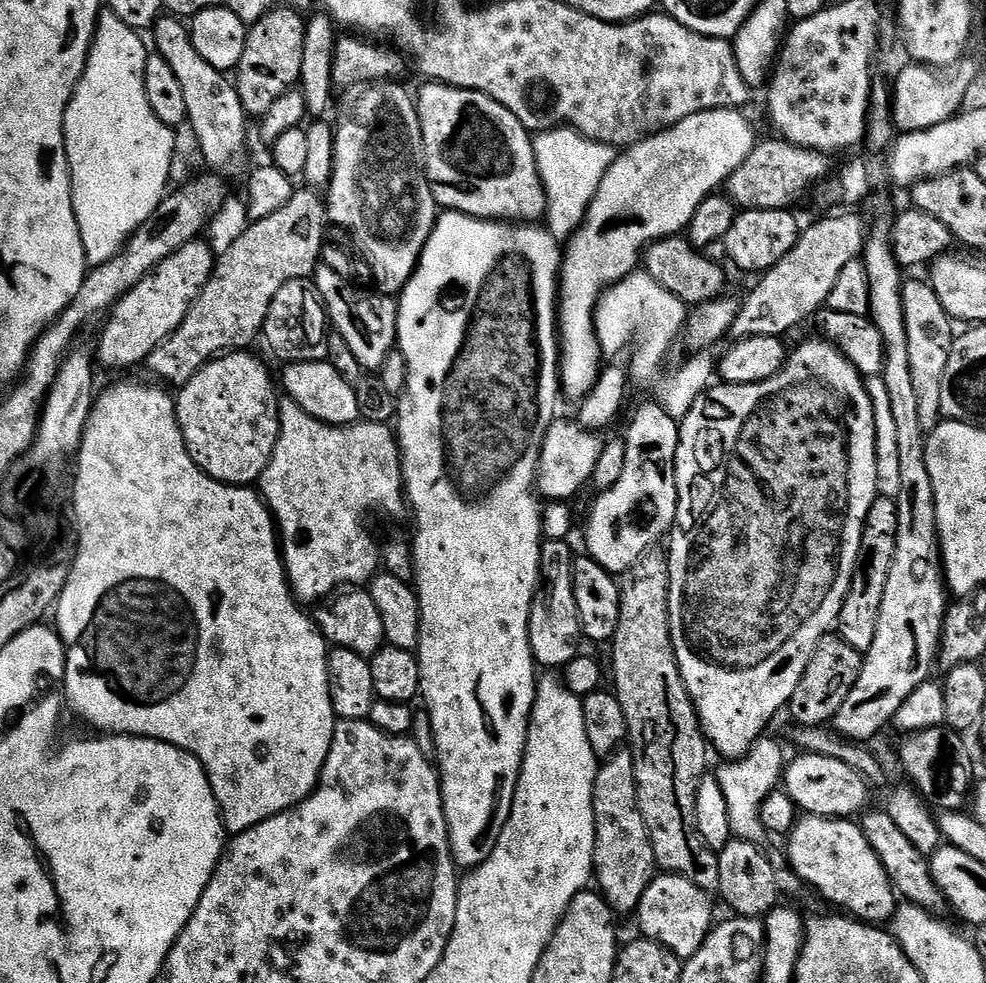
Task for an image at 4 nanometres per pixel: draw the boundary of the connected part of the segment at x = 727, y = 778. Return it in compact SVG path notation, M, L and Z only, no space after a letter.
M760 737L747 755L736 761L724 762L714 774L719 785L722 786L722 792L726 794L733 839L754 842L761 846L766 844L765 840L770 836L762 824L761 806L769 794L779 787L786 767L783 748L770 737Z

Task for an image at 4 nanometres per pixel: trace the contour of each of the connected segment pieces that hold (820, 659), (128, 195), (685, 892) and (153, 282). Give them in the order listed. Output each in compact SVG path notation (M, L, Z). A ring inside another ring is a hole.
M829 634L820 641L810 658L810 666L806 666L806 674L802 674L802 682L798 682L798 690L794 690L790 713L797 725L805 728L828 726L835 721L838 710L842 710L842 702L850 698L850 690L860 677L862 663L861 653L854 650L838 634Z
M111 10L101 11L84 73L64 115L64 145L72 175L74 214L78 218L84 253L92 266L110 262L110 258L124 251L128 239L140 229L142 222L155 214L169 191L177 133L150 110L150 98L146 98L146 62L150 48L140 36L143 35L126 26L118 14Z
M660 874L650 882L646 894L642 894L634 919L640 923L640 928L644 931L641 933L647 939L658 942L663 948L669 948L683 962L698 954L705 938L714 927L712 899L709 893L685 876Z
M197 238L186 246L182 246L182 250L170 254L170 258L166 258L166 262L159 264L155 272L142 278L142 282L138 282L138 286L134 286L134 290L127 292L112 307L111 313L107 317L108 325L105 326L104 333L100 336L99 363L101 360L108 368L132 368L135 364L143 365L147 361L148 355L162 341L169 340L174 334L174 330L178 330L182 326L190 306L199 298L206 282L212 277L212 270L216 266L217 259L217 253L215 251L212 253L211 246L204 241L204 238Z

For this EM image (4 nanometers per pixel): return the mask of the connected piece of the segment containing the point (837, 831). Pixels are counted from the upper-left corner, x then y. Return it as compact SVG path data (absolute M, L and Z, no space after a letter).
M805 815L797 819L787 837L786 851L787 863L791 870L793 868L810 887L817 888L830 903L837 904L840 907L837 909L873 926L880 926L891 921L898 907L898 893L893 888L892 880L886 874L878 854L870 846L870 842L866 842L866 834L860 829L859 823L848 818Z

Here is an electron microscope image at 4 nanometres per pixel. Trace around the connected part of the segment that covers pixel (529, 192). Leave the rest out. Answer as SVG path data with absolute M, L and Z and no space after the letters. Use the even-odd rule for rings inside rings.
M428 82L425 85L425 88L420 92L420 96L418 92L418 95L415 97L415 102L418 118L420 119L422 138L424 139L424 150L422 153L424 172L428 175L428 181L432 187L432 193L437 205L449 212L465 212L467 216L476 216L480 220L498 220L501 222L543 221L548 211L548 199L546 198L544 182L538 170L538 162L534 158L533 137L528 129L522 126L522 122L518 122L518 118L514 118L514 114L510 114L510 110L506 110L506 106L502 106L497 100L481 92L475 92L469 88L455 88L452 84L441 84L439 82Z

